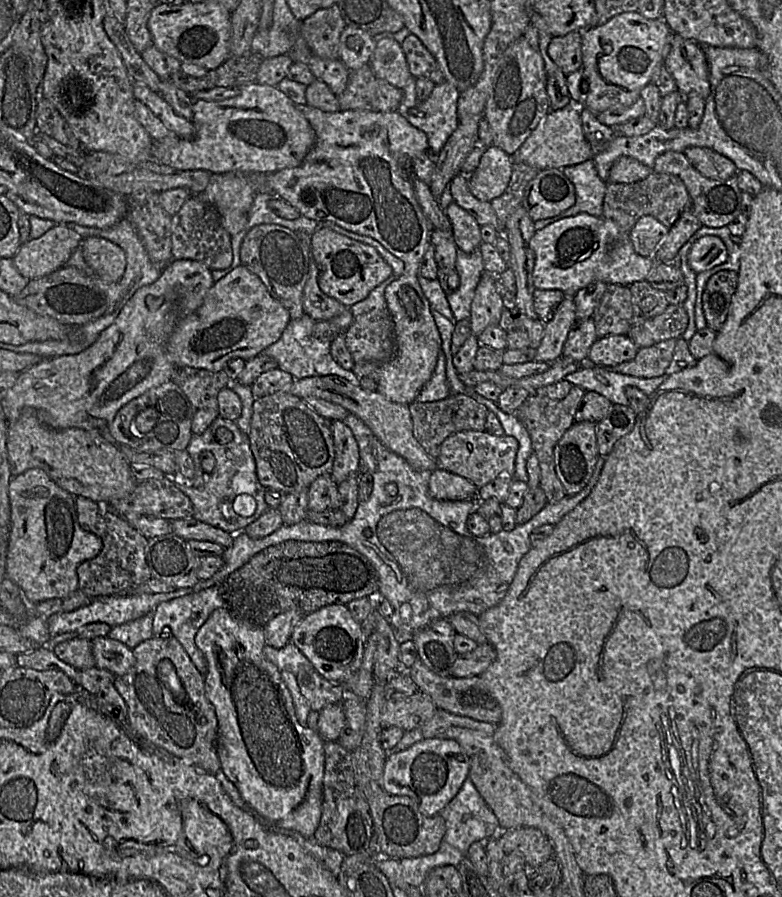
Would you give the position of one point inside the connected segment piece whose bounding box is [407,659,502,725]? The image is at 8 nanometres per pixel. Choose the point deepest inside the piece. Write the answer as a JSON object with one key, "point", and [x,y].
{"point":[468,697]}

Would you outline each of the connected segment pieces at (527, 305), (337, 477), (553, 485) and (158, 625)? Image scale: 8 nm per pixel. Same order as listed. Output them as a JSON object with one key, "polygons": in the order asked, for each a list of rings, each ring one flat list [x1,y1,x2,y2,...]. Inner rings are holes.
{"polygons":[[[519,205,510,215,504,231,505,238,510,246,510,260,508,262,508,269,511,269,515,276,515,310,517,315,524,315,529,318,537,318,533,306,533,294,536,290,532,279,534,253,529,246,531,238,537,231,534,227,534,223,535,221,531,219,527,210,522,205]],[[341,420,331,422,335,458,331,475,338,484,360,470,359,447,352,430]],[[573,385,568,395,561,400,531,394,513,414,526,427,532,449,538,459,539,487,545,492,548,503,560,501,565,496,564,488,555,472,554,448,563,434,575,423,575,413,586,391]],[[216,586,162,602,152,612,153,638,174,637,183,646,197,669,202,674,205,674,207,671,207,661,195,644,195,636,208,616,218,608,228,608,228,605,219,595]]]}

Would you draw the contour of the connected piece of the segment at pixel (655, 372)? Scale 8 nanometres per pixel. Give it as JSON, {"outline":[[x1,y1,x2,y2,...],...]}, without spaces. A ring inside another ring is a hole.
{"outline":[[668,339,649,347,639,348,632,360,603,368,613,373,639,378,662,376,673,358,676,344,676,339]]}

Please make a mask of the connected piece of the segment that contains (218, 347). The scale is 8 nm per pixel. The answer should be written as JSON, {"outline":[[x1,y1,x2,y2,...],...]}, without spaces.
{"outline":[[238,266,214,282,202,305,178,324,167,342,166,351,176,367,223,371,231,359,249,360,262,353,281,337,290,321,288,310,269,293,261,279,246,267]]}

